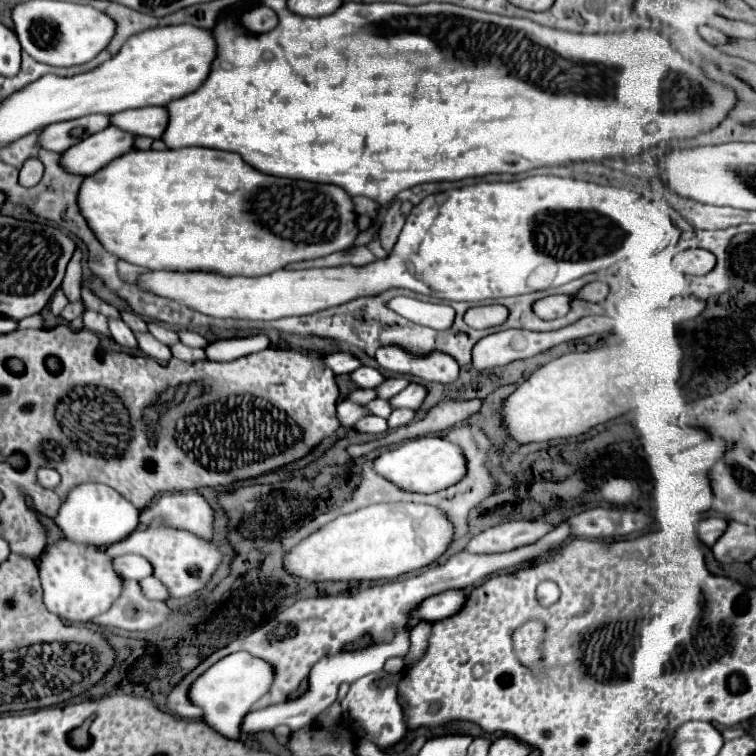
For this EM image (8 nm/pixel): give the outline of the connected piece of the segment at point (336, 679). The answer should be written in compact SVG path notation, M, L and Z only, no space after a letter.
M404 625L404 627L398 627L394 631L394 637L390 641L372 641L368 647L362 647L362 649L356 649L356 651L340 651L336 655L324 657L310 671L310 689L308 689L308 693L304 693L300 699L286 701L284 705L274 705L274 707L268 707L268 709L262 709L262 711L254 711L254 713L246 715L246 719L242 723L242 731L248 733L248 735L254 735L254 733L262 733L262 731L272 731L278 725L288 725L292 731L304 729L310 723L314 723L314 719L326 707L330 707L336 701L338 689L340 689L342 683L354 683L354 681L358 681L364 675L382 671L384 663L390 657L404 659L408 655L408 649L410 649L410 629Z

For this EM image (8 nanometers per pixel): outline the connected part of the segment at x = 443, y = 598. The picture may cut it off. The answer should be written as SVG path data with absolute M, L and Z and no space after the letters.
M448 591L444 595L436 595L428 601L424 601L424 605L420 605L420 609L416 609L412 613L412 617L420 617L424 621L438 621L438 619L446 619L452 613L460 611L460 605L464 605L466 595L462 591Z

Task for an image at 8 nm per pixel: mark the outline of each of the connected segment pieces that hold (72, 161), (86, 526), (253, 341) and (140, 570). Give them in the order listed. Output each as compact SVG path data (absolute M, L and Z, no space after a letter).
M106 127L60 155L60 167L72 175L92 175L114 157L132 151L134 137L116 127Z
M82 483L68 493L64 505L56 515L56 523L60 525L64 537L68 537L74 543L108 547L116 541L122 541L124 537L128 537L128 533L132 533L138 527L140 511L108 485Z
M256 335L256 337L244 337L244 339L226 339L210 343L206 349L206 355L210 361L234 361L242 355L250 355L256 351L262 351L268 347L268 337Z
M130 555L130 557L114 557L112 559L112 567L118 573L120 579L144 579L148 575L152 575L152 565L148 565L148 561L144 561L144 557L140 555Z

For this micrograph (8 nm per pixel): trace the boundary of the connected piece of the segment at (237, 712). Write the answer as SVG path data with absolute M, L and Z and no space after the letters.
M232 653L218 663L214 663L206 673L202 673L188 691L188 699L202 709L202 721L210 725L216 733L228 739L240 739L240 723L272 683L272 665L256 659L250 653Z

